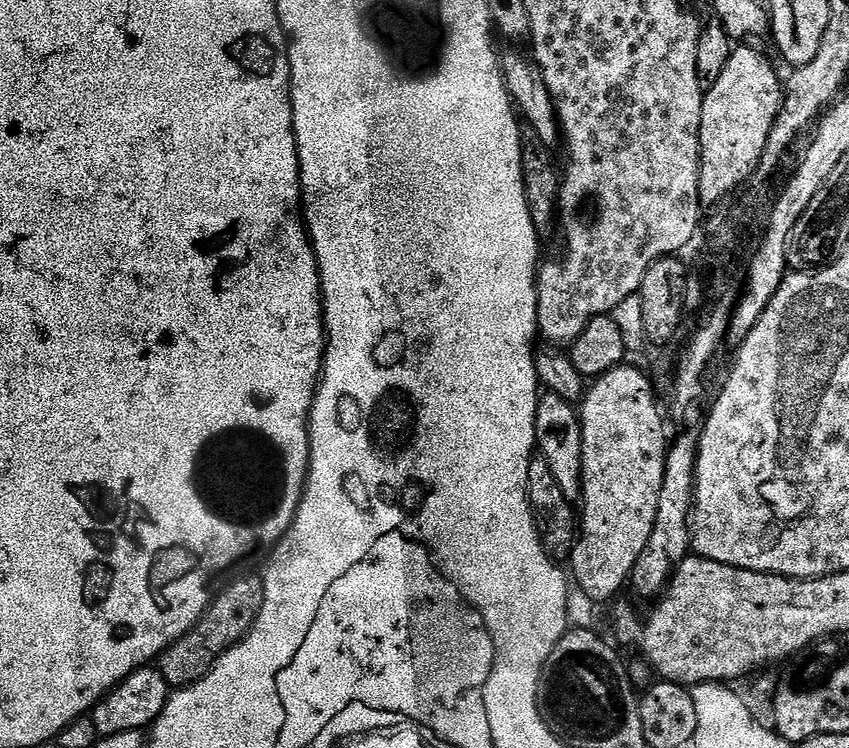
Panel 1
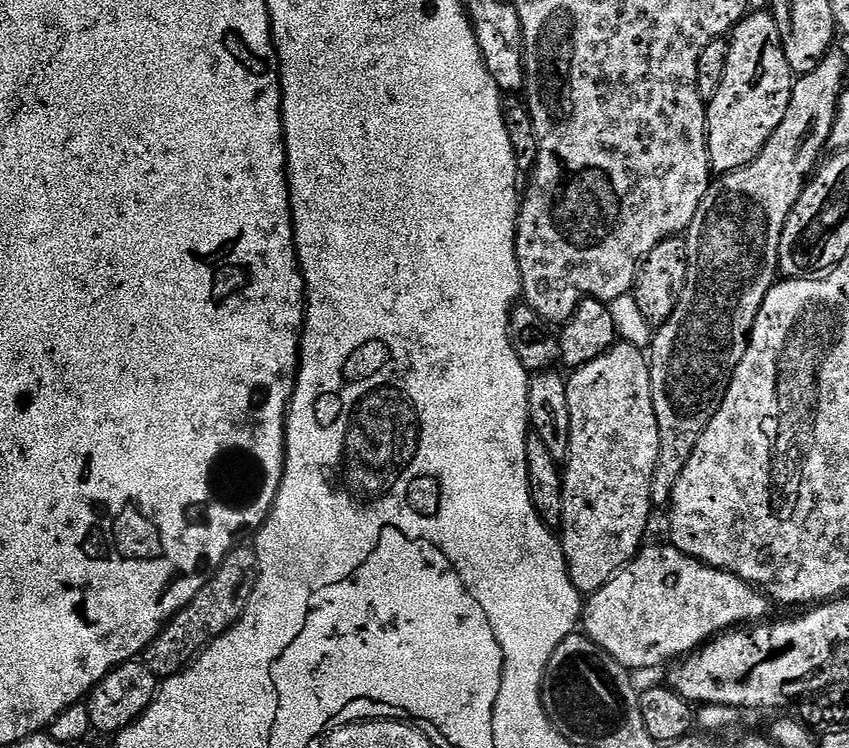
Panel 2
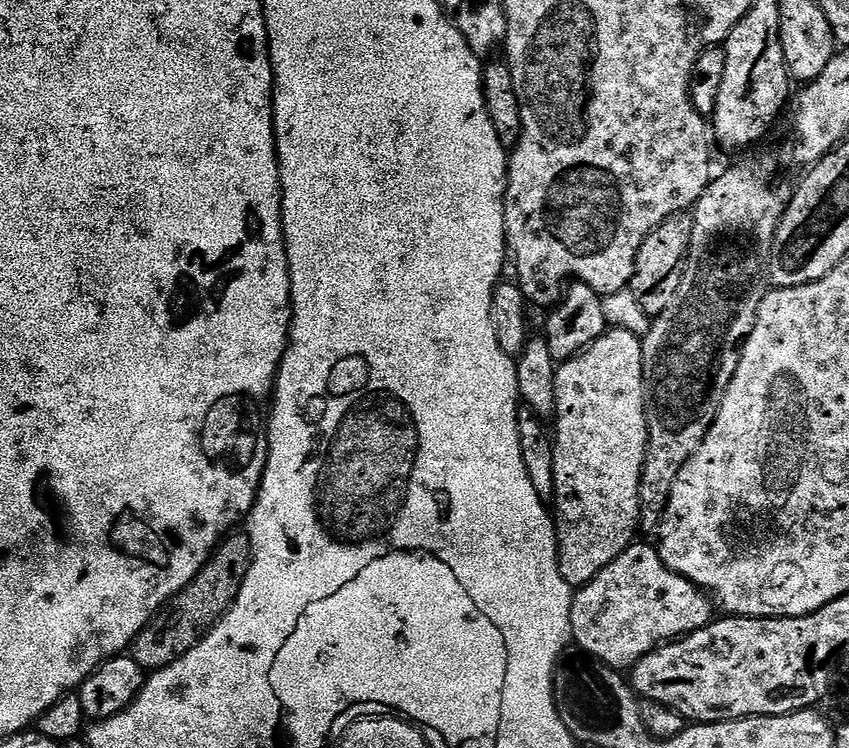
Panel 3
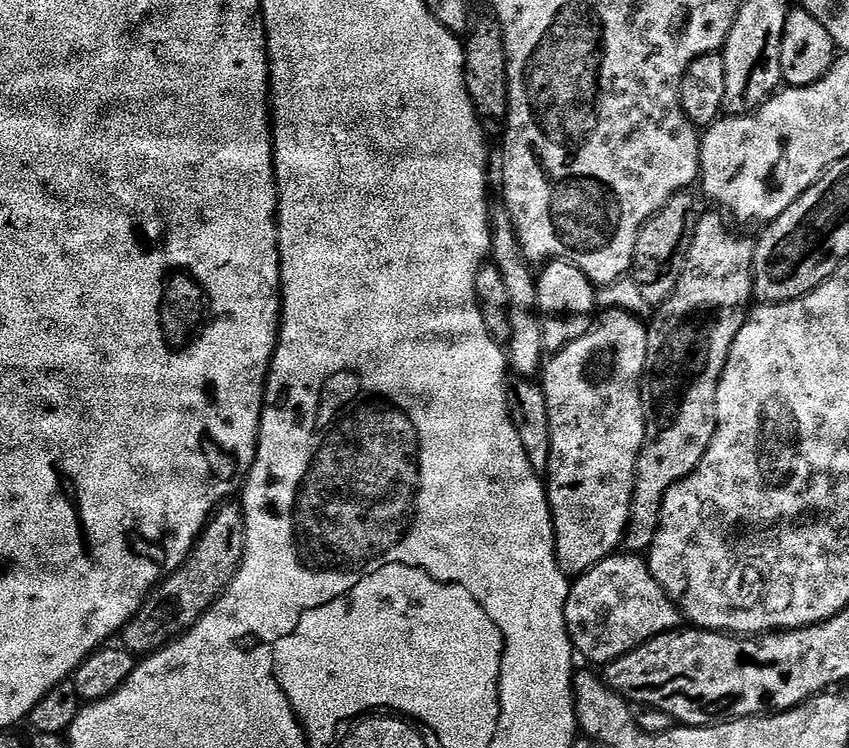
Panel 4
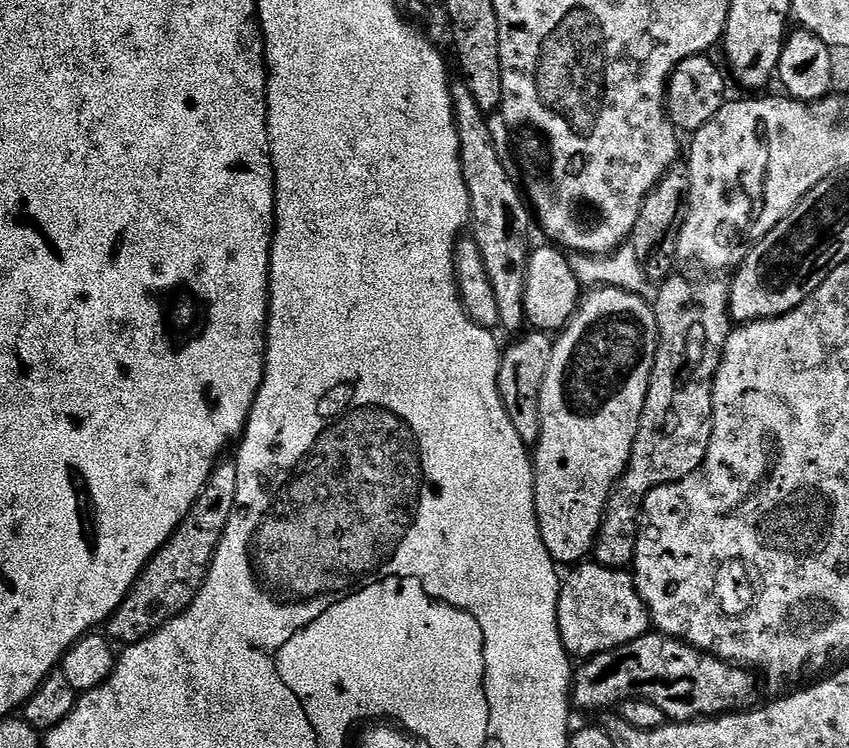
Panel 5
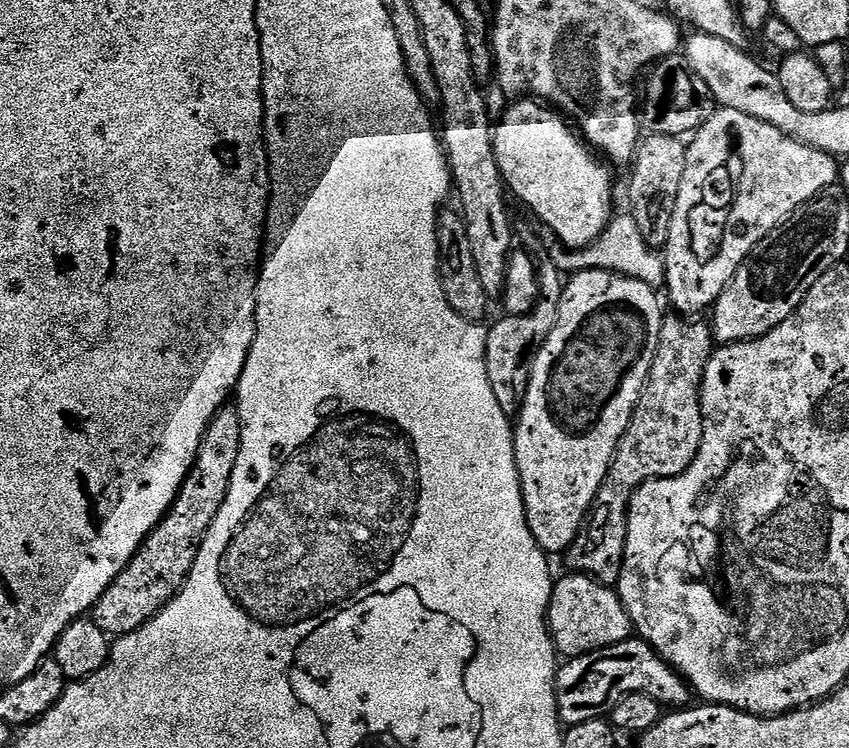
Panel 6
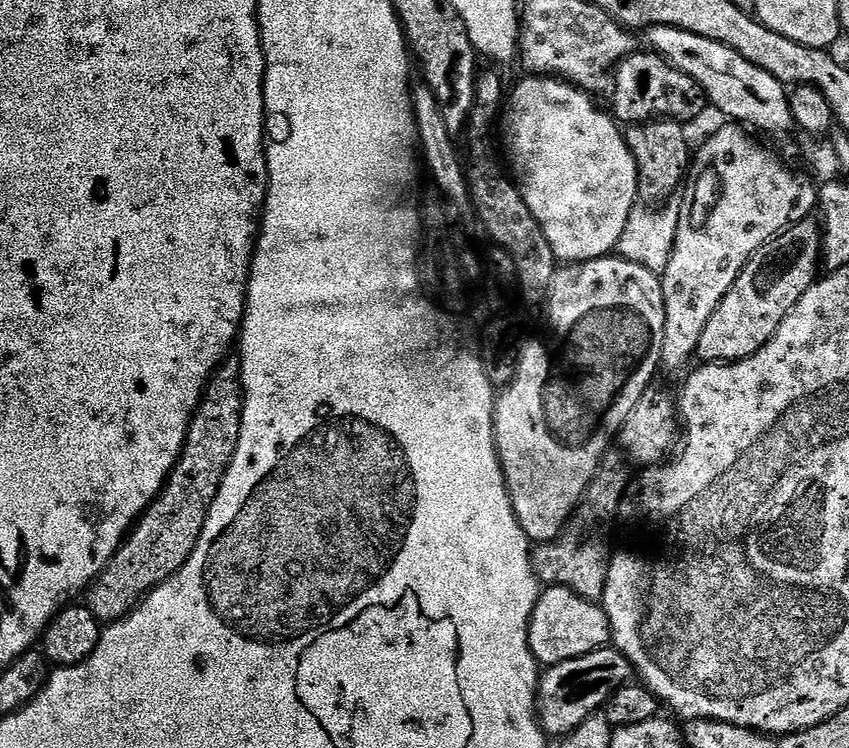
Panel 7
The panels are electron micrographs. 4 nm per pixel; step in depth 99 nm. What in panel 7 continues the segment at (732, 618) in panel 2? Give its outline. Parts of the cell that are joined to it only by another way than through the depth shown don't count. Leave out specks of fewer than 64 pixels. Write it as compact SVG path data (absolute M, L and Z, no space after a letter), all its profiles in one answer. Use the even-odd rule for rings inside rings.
M561 584L545 587L541 591L528 627L530 650L537 664L551 666L570 658L582 658L582 654L609 647L611 639L608 616L597 601L582 598Z

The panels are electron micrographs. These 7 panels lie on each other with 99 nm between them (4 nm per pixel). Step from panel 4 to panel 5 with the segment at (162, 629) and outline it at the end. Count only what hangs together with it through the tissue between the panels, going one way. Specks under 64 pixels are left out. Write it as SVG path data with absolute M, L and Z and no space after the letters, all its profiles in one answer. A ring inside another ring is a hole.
M232 462L224 463L217 463L216 469L212 471L212 476L202 490L202 494L198 494L190 514L186 514L186 518L174 530L172 537L152 555L148 565L140 571L136 585L128 591L128 597L124 599L122 606L118 606L115 614L106 621L106 635L109 640L113 642L121 640L121 645L124 646L142 642L154 635L163 624L170 623L174 617L186 611L194 602L194 598L204 584L204 579L208 577L208 567L212 564L216 548L226 530L226 522L230 522L230 514L236 505L236 495L238 494L236 465Z

